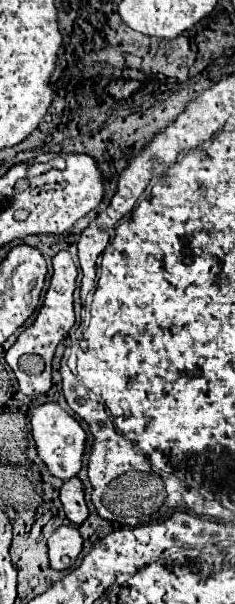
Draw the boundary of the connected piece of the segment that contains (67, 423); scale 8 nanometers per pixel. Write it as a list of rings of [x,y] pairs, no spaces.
[[[46,402],[32,412],[30,428],[32,428],[34,442],[36,442],[36,450],[40,458],[46,462],[50,474],[62,480],[78,476],[82,468],[82,456],[86,450],[86,432],[80,426],[80,422],[72,418],[66,410],[62,410],[56,402]]]

